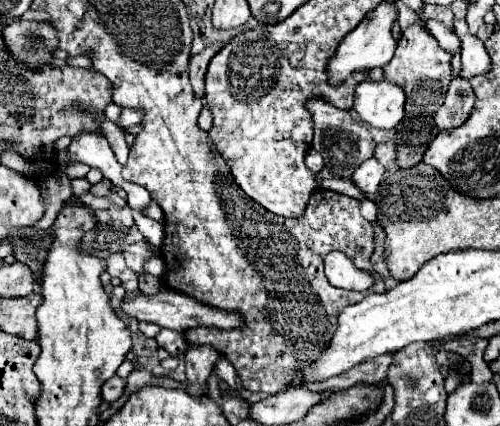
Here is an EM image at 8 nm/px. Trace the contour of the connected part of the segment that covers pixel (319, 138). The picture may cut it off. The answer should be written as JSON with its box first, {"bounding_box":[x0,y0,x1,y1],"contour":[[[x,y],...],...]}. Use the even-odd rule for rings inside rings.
{"bounding_box":[305,96,375,178],"contour":[[[317,96],[309,98],[305,108],[311,112],[311,118],[315,122],[315,136],[313,136],[313,144],[311,146],[323,156],[325,166],[329,166],[333,174],[349,178],[351,172],[361,162],[365,162],[367,158],[373,156],[375,142],[373,142],[371,134],[367,132],[367,128],[363,128],[357,122],[353,122],[353,118],[349,116],[347,110],[341,110],[341,108],[329,104],[327,100],[317,98]]]}

